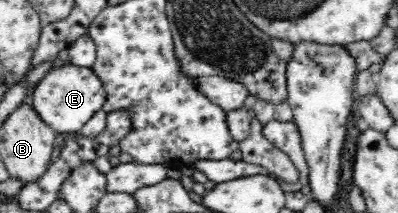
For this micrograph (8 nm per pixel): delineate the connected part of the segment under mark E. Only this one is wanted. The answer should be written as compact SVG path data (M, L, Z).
M68 63L51 68L44 75L34 89L32 106L39 117L57 133L74 133L102 109L106 99L107 92L92 68L77 67Z

